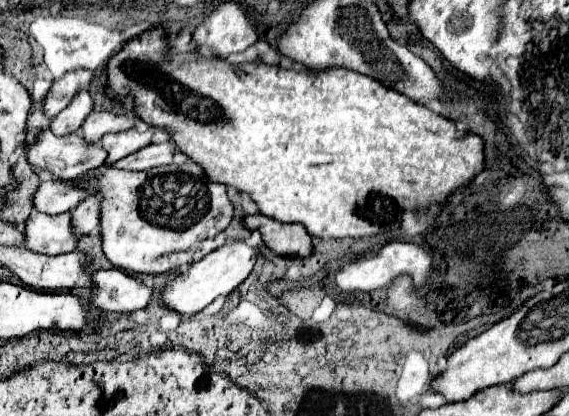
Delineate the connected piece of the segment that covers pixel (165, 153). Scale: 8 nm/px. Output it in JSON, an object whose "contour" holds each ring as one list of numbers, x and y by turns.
{"contour":[[158,143,158,145,142,147,140,151,132,153,130,157,116,161,116,165,112,165,112,167,126,169,126,171,146,171,146,169,170,163,172,155,174,155,174,143]]}

